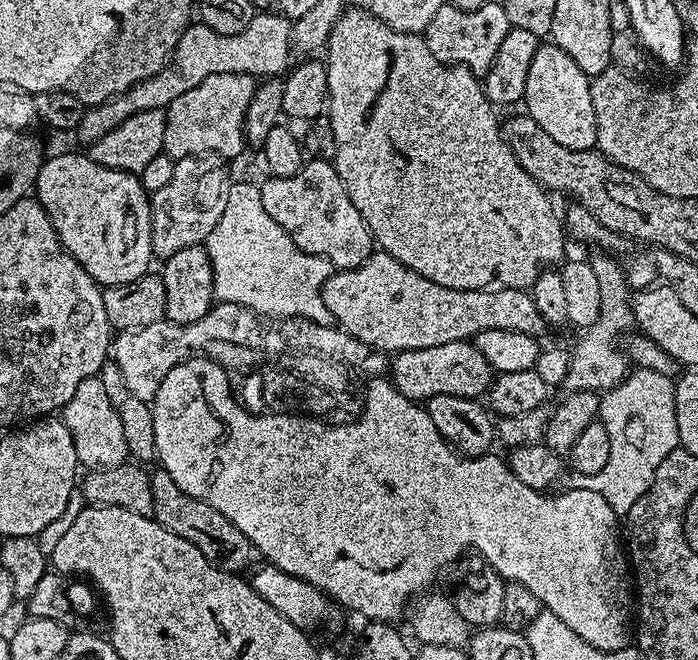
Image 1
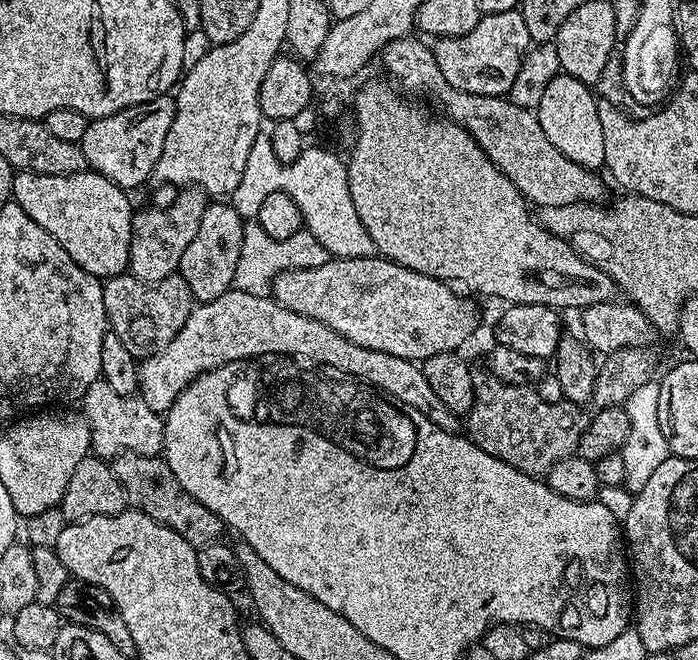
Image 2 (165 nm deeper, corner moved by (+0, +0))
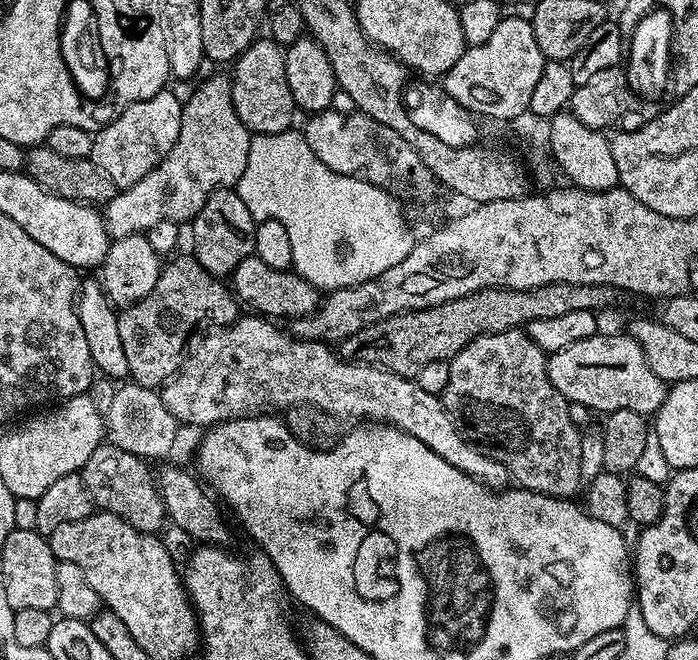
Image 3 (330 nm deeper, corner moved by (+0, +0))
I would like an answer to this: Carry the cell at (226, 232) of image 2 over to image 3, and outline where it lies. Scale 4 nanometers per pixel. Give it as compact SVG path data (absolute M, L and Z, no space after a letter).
M230 188L214 190L214 194L210 194L210 198L202 206L202 210L198 210L198 214L190 221L190 228L192 228L191 255L196 257L197 262L211 276L231 277L232 272L238 266L238 262L242 262L247 256L255 253L257 223L258 221L250 214L250 210L246 210L246 202L242 202L242 198L235 190Z

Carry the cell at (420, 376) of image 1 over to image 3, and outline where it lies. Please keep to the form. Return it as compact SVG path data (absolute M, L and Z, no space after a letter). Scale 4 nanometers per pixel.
M597 334L590 338L582 338L582 342L574 342L574 346L566 346L566 350L558 350L548 356L548 377L554 382L554 390L568 399L569 404L581 403L593 413L607 414L614 410L634 410L645 414L655 414L662 406L666 391L665 381L650 370L646 362L646 354L642 346L632 339L631 335L603 336Z

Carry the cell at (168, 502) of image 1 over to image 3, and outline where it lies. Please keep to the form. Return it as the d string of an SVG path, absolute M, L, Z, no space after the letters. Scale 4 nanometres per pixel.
M102 442L90 454L90 462L82 470L86 490L99 511L122 518L139 532L159 533L166 524L164 503L160 497L157 477L151 472L149 461L122 450L111 442Z

